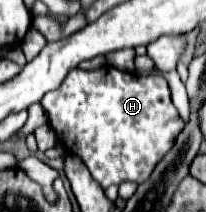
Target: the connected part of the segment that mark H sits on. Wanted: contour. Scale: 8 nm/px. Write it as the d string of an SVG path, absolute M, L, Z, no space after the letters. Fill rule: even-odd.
M102 66L90 72L74 68L66 76L62 86L48 92L40 104L48 114L48 122L54 128L58 142L70 154L76 154L86 164L92 178L102 188L108 188L112 184L122 184L124 180L138 182L138 184L148 180L148 176L152 174L152 168L156 168L156 164L172 148L176 136L184 128L184 122L170 100L170 88L164 78L160 76L138 78L114 66Z

